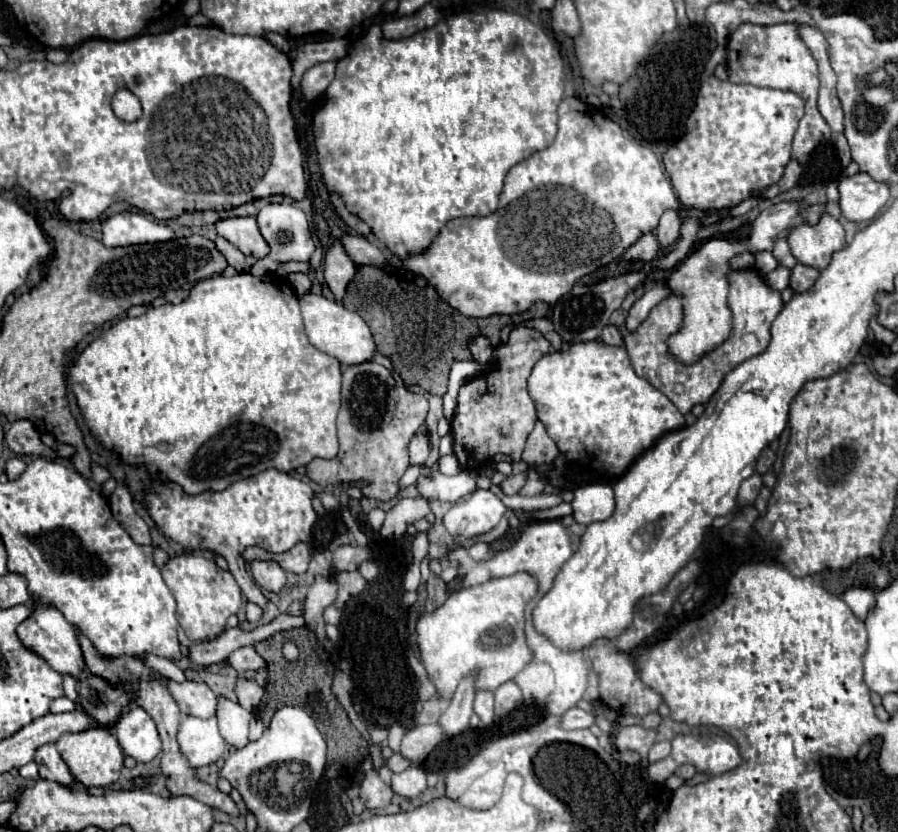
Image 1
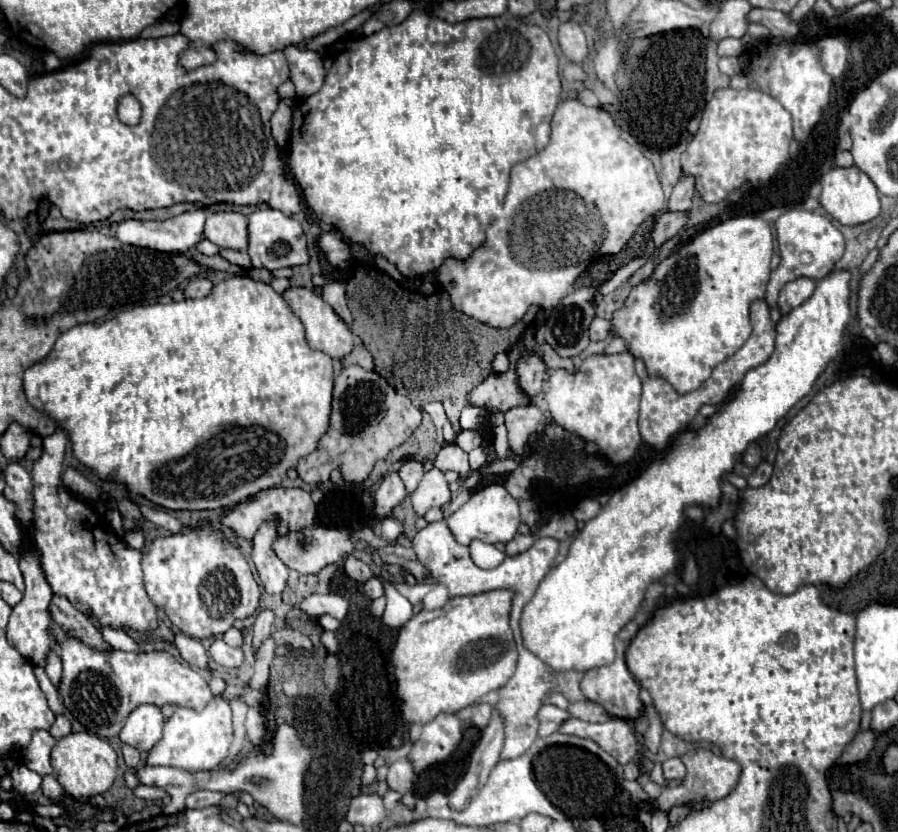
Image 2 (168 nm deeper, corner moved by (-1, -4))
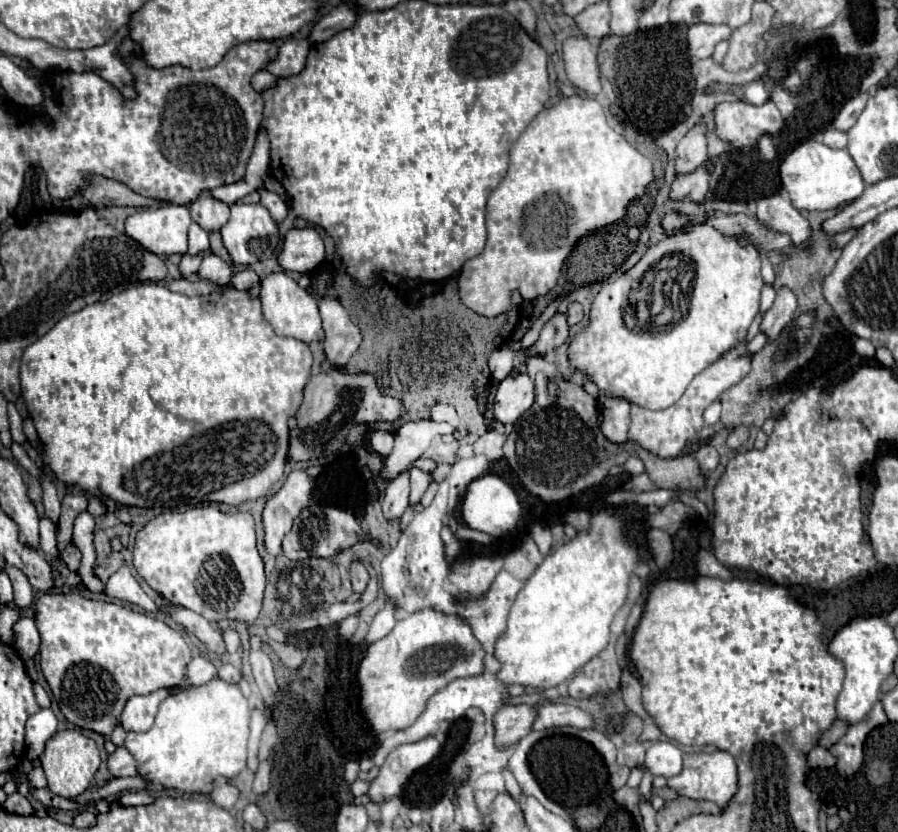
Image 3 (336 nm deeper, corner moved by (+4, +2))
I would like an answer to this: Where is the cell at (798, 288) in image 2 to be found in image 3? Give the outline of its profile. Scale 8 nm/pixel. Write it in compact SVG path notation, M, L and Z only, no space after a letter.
M787 287L779 289L773 307L763 315L759 327L761 333L767 335L767 343L773 343L781 335L781 331L791 323L791 319L795 317L795 309L797 309L795 295Z

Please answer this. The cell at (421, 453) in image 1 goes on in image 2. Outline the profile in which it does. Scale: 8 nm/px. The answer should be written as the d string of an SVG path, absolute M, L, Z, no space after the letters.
M408 459L400 465L398 469L404 485L406 485L406 491L412 493L416 489L416 485L420 483L422 475L424 475L424 463L422 461L416 461L416 459Z

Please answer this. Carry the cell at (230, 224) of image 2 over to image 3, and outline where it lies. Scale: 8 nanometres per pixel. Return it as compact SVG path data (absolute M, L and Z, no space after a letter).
M201 193L197 199L187 203L187 209L191 211L191 217L195 223L199 223L205 231L219 231L221 225L229 219L229 205L213 199L209 193Z

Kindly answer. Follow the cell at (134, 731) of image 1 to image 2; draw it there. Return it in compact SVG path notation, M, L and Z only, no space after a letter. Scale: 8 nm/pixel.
M140 705L128 715L120 731L120 739L122 743L148 753L148 749L152 749L152 745L160 741L162 725L164 725L164 719L156 705Z

